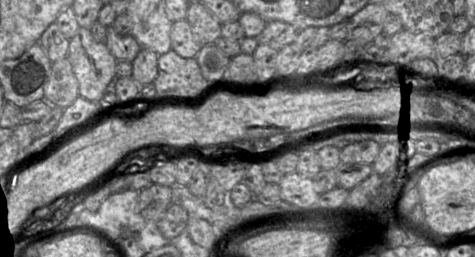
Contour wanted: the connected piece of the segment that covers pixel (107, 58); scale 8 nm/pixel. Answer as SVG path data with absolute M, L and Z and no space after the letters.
M80 27L69 40L67 58L79 84L79 96L102 102L106 87L117 78L117 59L106 44L97 41L90 29Z

